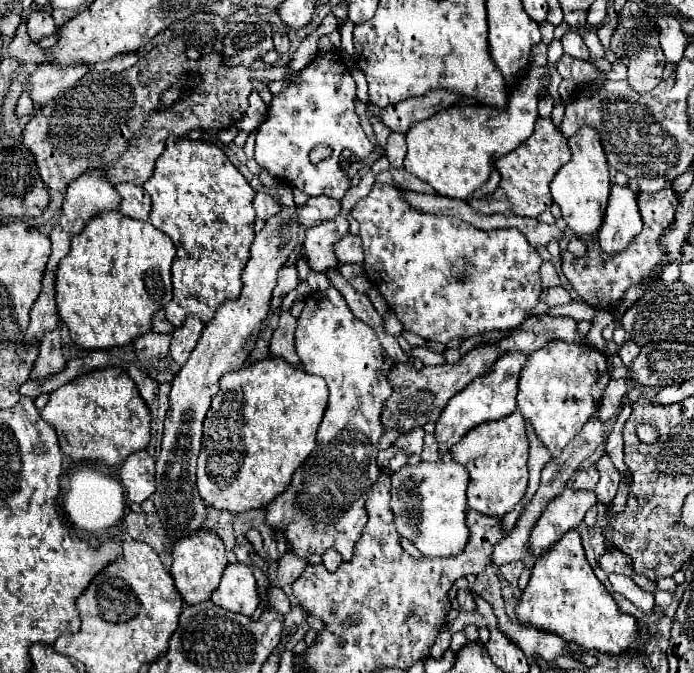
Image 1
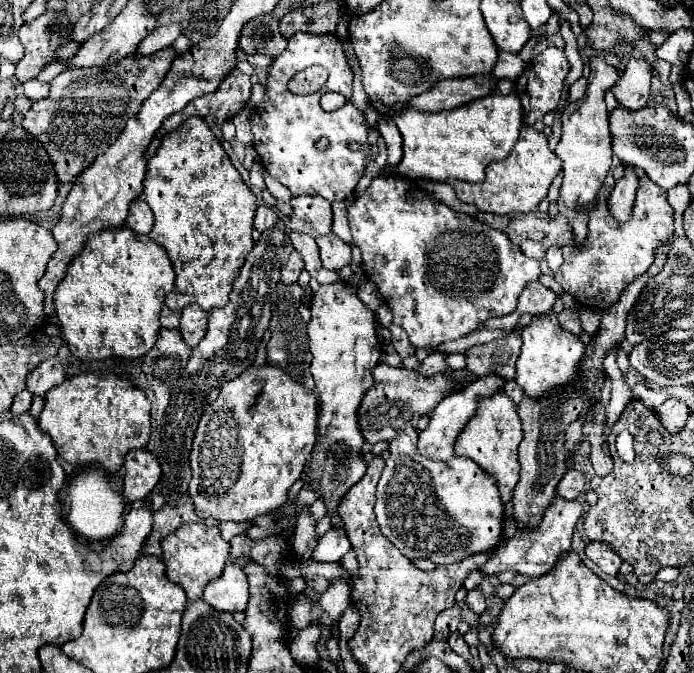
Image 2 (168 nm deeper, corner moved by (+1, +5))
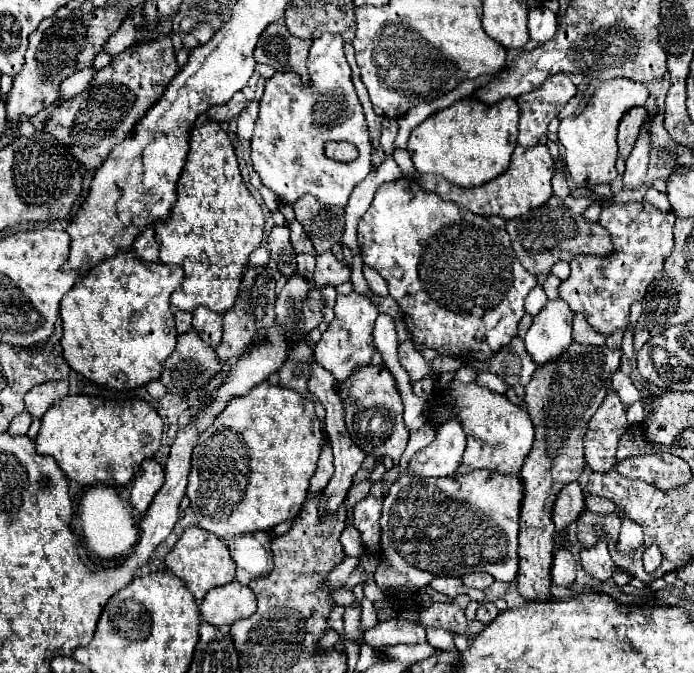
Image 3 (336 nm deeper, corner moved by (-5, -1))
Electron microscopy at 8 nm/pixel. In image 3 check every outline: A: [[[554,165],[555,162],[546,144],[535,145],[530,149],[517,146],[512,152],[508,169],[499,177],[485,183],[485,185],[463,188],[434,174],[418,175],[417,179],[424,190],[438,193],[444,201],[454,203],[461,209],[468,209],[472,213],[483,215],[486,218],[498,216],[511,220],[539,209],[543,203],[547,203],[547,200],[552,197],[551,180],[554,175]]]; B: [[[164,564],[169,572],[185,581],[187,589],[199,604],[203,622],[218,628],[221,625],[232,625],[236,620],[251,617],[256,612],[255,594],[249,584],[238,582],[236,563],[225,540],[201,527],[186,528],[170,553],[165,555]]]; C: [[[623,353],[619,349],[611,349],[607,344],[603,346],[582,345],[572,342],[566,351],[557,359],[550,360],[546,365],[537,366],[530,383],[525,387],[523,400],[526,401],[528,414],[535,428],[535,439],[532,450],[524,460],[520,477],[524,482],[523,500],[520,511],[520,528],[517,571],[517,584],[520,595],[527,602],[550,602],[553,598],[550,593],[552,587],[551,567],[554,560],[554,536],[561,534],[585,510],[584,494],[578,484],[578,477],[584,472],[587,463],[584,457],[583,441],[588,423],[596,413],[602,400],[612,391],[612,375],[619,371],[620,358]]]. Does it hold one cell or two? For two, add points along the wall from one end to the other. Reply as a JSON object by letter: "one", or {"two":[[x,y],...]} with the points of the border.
{"A":"one","B":{"two":[[236,580],[231,580],[220,586],[213,586],[205,593],[200,604]]},"C":{"two":[[575,481],[568,482],[554,499],[551,509],[551,522],[557,533]]}}

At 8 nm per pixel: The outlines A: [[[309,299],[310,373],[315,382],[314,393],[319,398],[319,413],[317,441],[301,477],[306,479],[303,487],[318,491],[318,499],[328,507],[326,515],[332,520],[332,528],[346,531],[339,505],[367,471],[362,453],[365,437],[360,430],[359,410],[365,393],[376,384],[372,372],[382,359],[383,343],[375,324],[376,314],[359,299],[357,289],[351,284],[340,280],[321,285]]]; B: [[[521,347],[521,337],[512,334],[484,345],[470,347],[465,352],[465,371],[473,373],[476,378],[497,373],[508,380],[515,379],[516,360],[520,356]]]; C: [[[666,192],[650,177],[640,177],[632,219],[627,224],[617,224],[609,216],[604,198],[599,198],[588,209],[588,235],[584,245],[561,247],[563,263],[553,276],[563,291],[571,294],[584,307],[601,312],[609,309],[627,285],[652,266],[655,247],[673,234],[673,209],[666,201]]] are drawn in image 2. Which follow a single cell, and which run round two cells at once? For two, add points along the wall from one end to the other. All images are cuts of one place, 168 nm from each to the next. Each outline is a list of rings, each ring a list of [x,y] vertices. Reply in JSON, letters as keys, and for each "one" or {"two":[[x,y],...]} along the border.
{"A":"one","B":"one","C":"one"}

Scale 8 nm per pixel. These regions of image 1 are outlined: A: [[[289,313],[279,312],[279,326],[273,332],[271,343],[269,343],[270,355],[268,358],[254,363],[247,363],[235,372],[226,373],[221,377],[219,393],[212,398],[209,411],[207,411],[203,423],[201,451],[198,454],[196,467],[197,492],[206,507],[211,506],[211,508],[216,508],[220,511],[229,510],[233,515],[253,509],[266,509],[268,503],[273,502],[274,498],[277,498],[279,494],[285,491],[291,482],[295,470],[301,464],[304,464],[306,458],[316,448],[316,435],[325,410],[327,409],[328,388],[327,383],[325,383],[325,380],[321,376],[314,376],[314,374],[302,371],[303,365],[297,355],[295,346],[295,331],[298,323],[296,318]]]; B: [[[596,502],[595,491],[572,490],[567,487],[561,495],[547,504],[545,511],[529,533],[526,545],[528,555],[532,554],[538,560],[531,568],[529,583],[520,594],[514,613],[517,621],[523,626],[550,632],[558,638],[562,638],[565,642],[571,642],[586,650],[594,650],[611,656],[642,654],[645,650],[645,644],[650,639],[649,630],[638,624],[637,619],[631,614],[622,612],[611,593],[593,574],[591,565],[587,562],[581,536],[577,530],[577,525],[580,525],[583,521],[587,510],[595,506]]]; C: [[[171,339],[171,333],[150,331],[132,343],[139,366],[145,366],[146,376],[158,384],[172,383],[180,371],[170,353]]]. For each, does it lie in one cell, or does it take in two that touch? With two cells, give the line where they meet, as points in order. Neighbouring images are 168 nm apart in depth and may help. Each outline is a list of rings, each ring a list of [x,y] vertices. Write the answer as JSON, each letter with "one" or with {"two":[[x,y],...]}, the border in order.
{"A":{"two":[[269,355],[280,357],[301,369]]},"B":{"two":[[576,529],[568,531],[538,559]]},"C":"one"}

